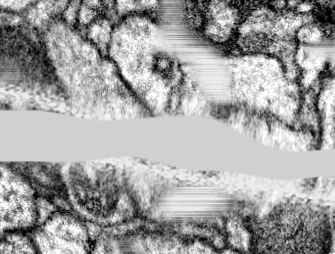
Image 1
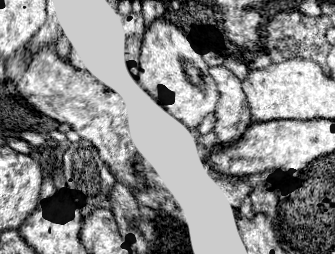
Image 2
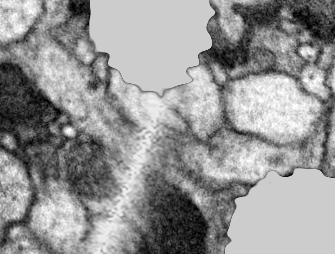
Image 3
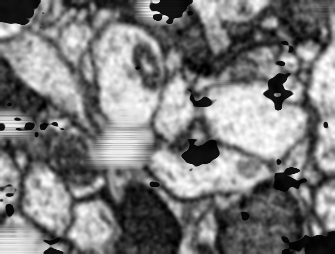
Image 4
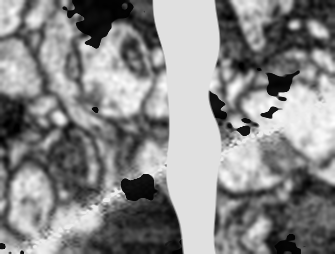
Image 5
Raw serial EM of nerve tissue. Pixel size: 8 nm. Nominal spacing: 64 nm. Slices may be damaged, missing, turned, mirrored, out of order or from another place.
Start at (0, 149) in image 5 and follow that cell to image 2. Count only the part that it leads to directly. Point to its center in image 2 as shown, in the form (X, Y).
(20, 145)

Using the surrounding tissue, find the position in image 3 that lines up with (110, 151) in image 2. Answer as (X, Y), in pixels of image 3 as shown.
(120, 151)

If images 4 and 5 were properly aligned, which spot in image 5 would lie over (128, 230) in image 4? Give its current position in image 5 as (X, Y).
(116, 231)

